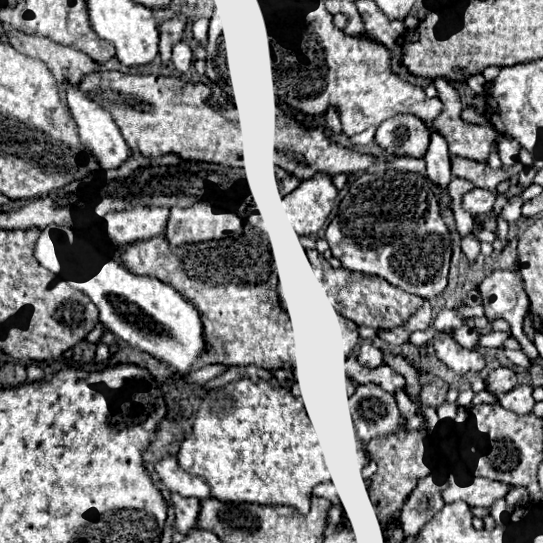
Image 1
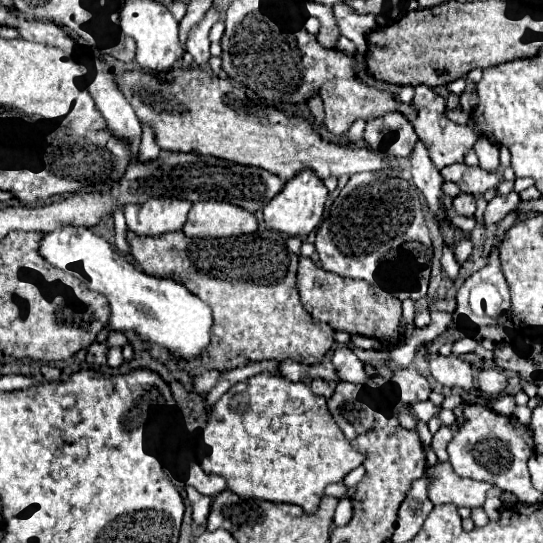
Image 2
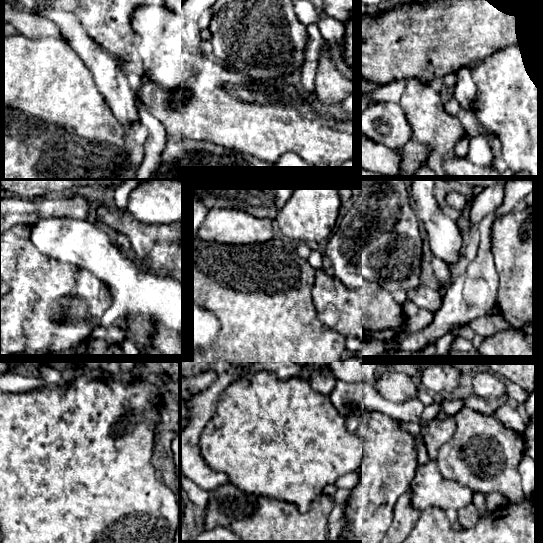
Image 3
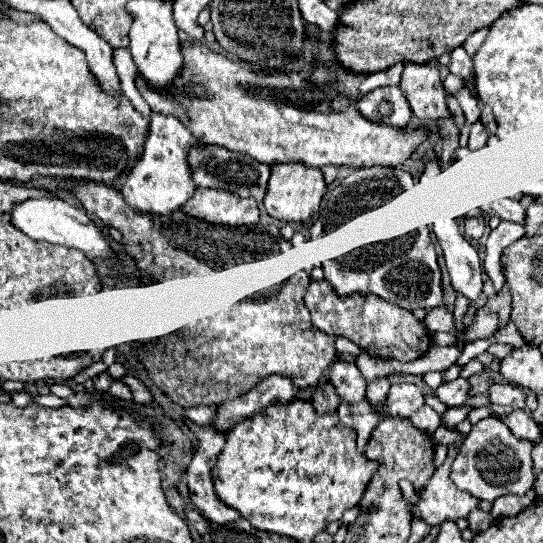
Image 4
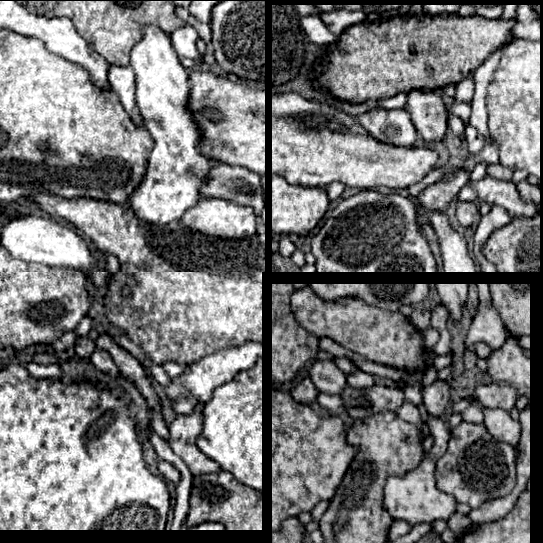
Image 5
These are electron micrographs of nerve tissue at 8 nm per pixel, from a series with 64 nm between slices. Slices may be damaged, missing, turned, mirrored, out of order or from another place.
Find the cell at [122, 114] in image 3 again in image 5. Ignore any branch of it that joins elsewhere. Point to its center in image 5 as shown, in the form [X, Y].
[1, 11]

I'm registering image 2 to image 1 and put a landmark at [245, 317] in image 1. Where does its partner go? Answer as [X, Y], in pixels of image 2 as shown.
[264, 314]

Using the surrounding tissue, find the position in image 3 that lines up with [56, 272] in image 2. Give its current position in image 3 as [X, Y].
[57, 264]

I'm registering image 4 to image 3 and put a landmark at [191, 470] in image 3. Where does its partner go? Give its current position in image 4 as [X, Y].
[201, 505]

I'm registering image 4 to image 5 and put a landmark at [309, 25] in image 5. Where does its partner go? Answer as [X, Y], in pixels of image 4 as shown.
[305, 0]

